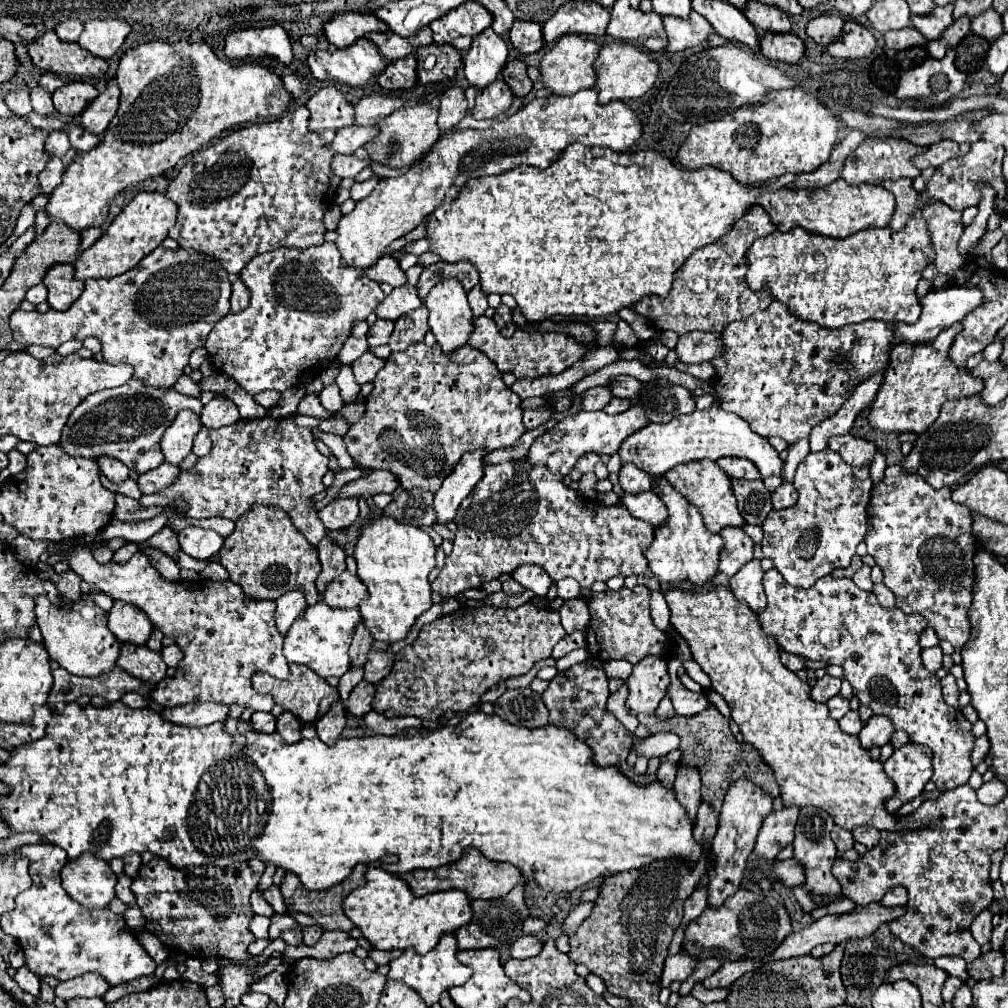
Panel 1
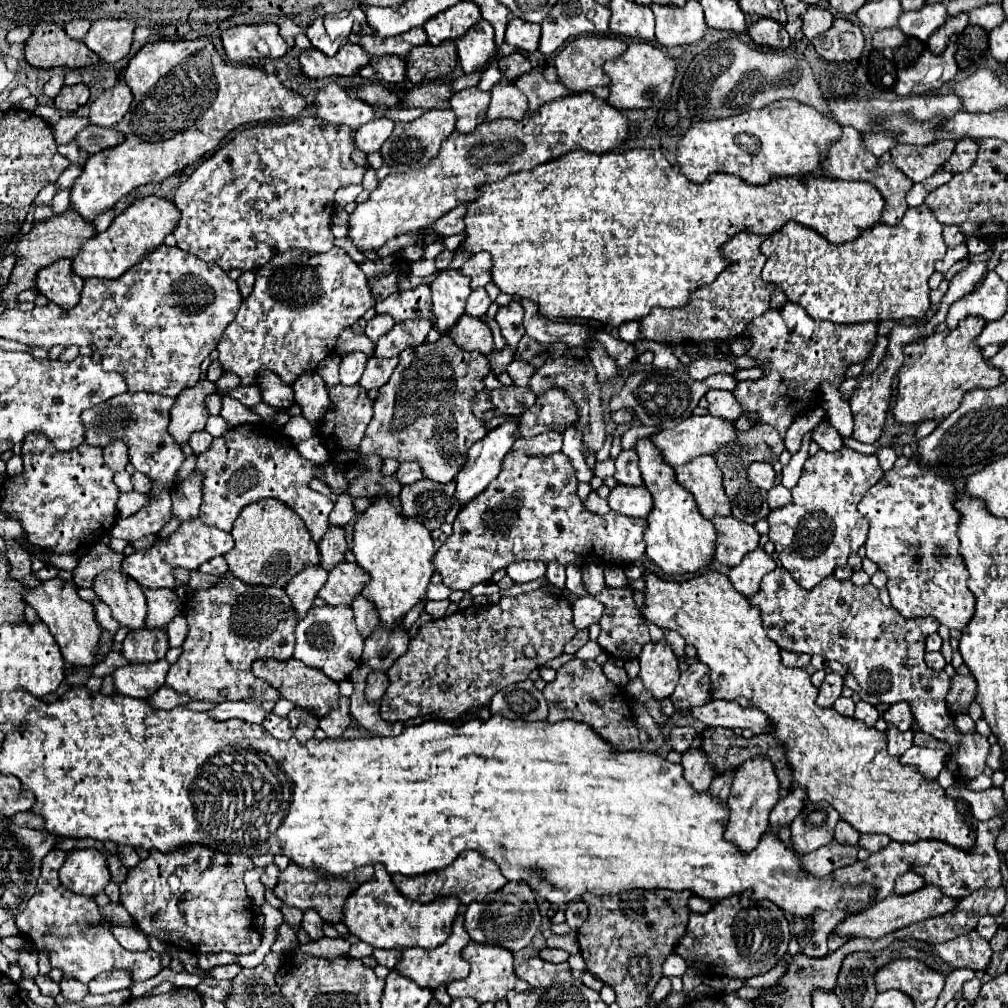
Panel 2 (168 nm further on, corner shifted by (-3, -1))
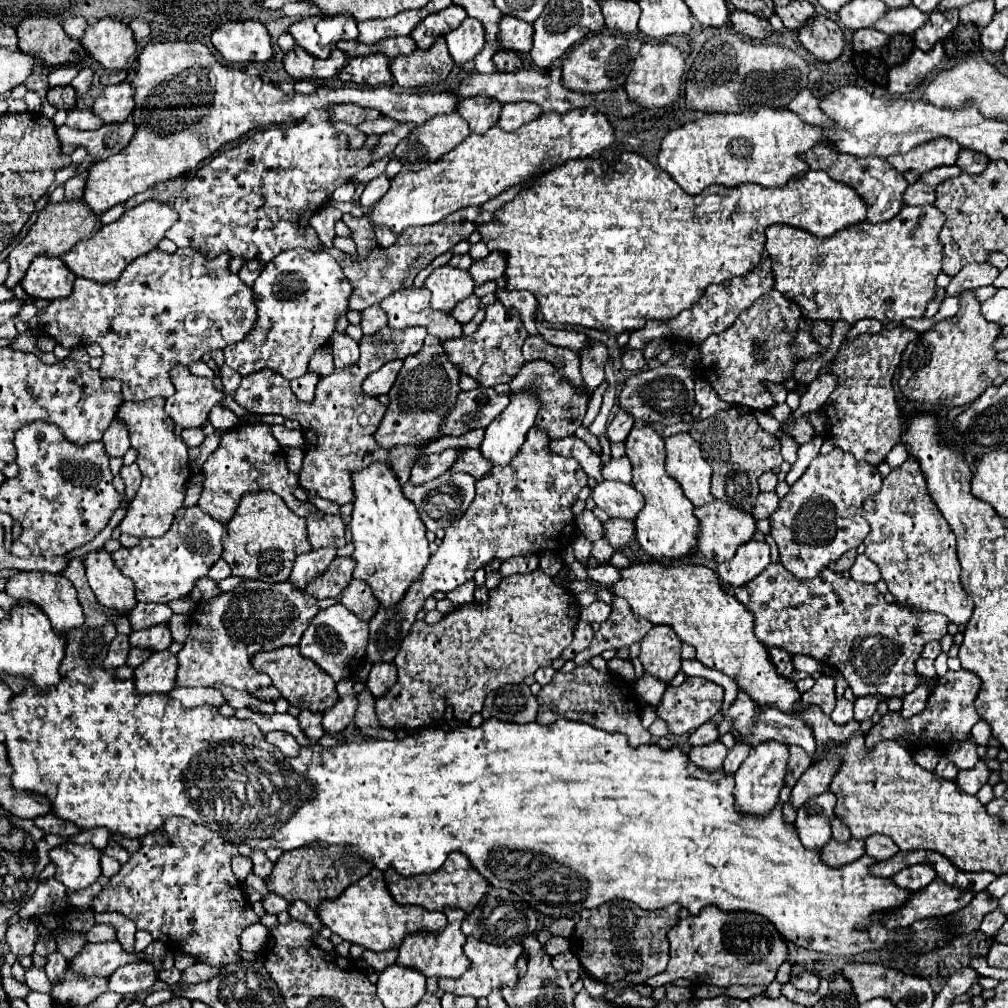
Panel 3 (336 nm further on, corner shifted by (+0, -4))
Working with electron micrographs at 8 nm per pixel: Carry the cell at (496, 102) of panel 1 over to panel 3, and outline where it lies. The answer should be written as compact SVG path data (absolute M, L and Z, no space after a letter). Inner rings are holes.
M505 103L501 107L501 115L497 121L497 127L501 127L503 131L517 131L521 125L537 119L541 115L541 107L537 107L535 103Z

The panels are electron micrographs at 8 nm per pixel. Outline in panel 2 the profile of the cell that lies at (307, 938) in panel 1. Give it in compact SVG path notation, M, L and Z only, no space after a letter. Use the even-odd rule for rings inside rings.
M308 908L304 910L304 918L302 918L302 926L304 930L310 934L312 940L320 940L324 934L322 934L322 926L324 926L324 920L316 914L316 910Z

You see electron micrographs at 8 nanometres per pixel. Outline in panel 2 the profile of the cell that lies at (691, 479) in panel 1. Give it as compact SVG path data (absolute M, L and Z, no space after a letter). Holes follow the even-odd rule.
M696 456L688 464L676 468L676 480L680 486L692 492L704 518L712 520L716 514L730 514L728 496L724 494L722 486L722 472L712 456Z

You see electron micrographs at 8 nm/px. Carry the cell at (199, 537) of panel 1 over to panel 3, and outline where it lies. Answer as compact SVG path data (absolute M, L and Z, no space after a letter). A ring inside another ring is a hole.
M197 505L189 509L181 509L175 515L171 529L157 539L141 539L139 545L125 549L121 547L111 557L119 571L127 575L135 583L137 601L153 601L153 603L169 603L179 599L181 595L191 593L197 579L207 577L211 565L221 559L223 553L223 535L227 529L205 515Z

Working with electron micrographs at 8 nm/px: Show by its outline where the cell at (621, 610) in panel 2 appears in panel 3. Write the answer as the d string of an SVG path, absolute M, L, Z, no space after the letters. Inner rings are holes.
M613 597L611 615L605 623L601 623L599 631L595 633L591 645L575 655L575 663L587 663L591 657L601 655L607 649L621 649L631 647L633 643L641 643L641 639L651 631L651 623L647 619L637 619L629 607L629 603L621 597Z

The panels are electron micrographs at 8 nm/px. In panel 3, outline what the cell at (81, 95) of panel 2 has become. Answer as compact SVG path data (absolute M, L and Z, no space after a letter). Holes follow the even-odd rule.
M65 85L65 87L53 87L49 89L47 93L47 101L55 107L55 109L65 109L65 111L71 111L77 103L77 93L73 91L71 85Z

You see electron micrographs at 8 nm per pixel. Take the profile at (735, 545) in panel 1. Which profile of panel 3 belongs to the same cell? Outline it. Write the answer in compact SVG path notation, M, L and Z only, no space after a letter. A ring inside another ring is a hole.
M713 501L697 507L695 515L701 521L697 549L711 561L725 563L733 559L737 547L753 539L755 519L737 507Z

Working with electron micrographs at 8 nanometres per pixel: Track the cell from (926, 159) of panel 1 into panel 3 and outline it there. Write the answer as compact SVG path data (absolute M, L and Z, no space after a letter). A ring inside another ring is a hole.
M963 149L961 155L959 155L959 159L957 159L957 167L959 167L963 173L973 175L973 173L985 171L987 161L989 161L989 159L987 159L985 155L981 155L981 153L977 153L977 151L971 151L971 149Z

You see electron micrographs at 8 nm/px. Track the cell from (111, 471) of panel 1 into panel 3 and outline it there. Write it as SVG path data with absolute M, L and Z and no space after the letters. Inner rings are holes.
M113 419L109 429L103 433L103 443L109 457L123 457L127 453L127 449L131 447L129 435L125 431L125 425L119 419Z

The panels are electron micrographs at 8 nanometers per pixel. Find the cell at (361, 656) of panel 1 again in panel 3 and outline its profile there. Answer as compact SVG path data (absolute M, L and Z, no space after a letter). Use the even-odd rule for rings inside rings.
M353 579L349 583L349 587L341 593L339 601L365 623L369 623L379 609L379 601L373 597L369 585L363 581L357 581L357 579Z

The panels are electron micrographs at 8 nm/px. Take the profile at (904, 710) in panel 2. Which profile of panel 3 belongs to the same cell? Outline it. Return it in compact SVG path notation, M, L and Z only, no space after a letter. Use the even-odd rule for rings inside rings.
M919 685L913 693L909 693L909 695L903 697L903 707L899 711L901 717L909 719L909 717L921 713L925 709L927 699L929 699L929 687L927 685Z

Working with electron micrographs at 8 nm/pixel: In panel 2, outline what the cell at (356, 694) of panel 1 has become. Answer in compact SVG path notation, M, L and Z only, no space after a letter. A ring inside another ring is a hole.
M382 670L380 672L372 672L368 676L368 682L366 682L366 698L372 700L372 702L380 702L380 698L384 696L388 686L390 686L390 682L388 682L386 672L382 672Z

